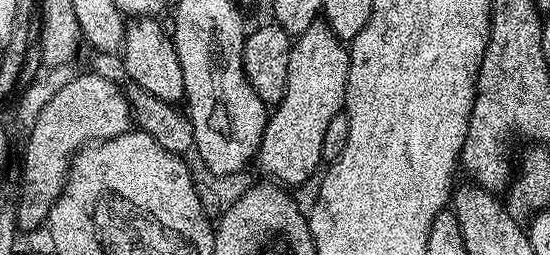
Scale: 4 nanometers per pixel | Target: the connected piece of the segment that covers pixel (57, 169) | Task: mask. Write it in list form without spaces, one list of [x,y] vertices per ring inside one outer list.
[[[94,72],[64,82],[28,128],[30,137],[22,152],[22,185],[16,188],[19,229],[23,233],[34,232],[49,221],[52,206],[66,185],[71,159],[77,152],[99,140],[116,138],[131,128],[130,103],[123,85]]]

